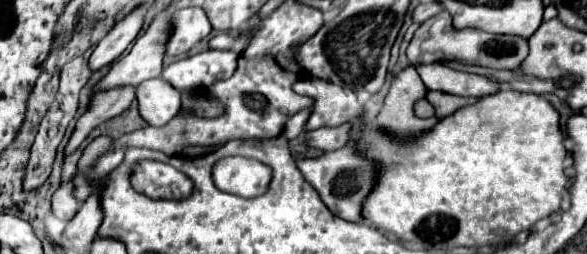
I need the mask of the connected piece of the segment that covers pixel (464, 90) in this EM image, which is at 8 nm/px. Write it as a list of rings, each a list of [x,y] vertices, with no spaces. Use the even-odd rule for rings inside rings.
[[[442,63],[420,65],[418,75],[422,77],[428,89],[438,89],[452,95],[464,95],[464,97],[484,97],[502,89],[502,85],[498,85],[496,81],[490,81],[488,77],[456,71]]]

